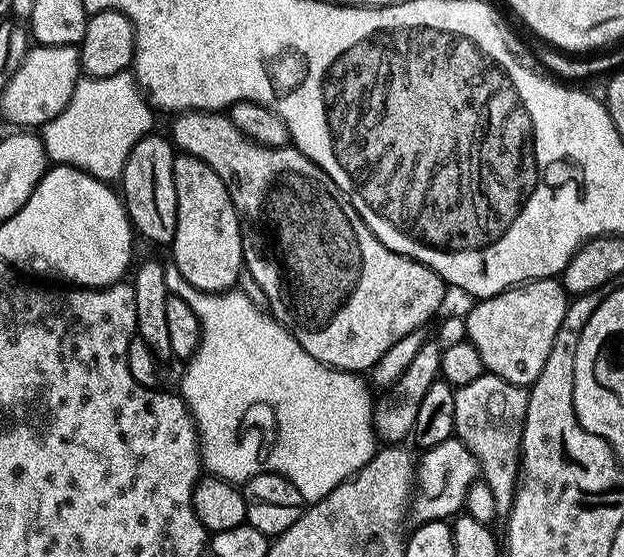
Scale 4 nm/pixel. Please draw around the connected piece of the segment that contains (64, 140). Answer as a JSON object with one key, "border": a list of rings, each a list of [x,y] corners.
{"border":[[[122,73],[102,79],[81,77],[73,96],[69,99],[69,104],[45,127],[43,142],[46,156],[54,164],[77,167],[80,171],[86,171],[87,174],[94,175],[96,179],[102,181],[120,180],[130,149],[144,135],[154,130],[153,114],[155,114],[154,108],[147,102],[142,88],[132,74]]]}

